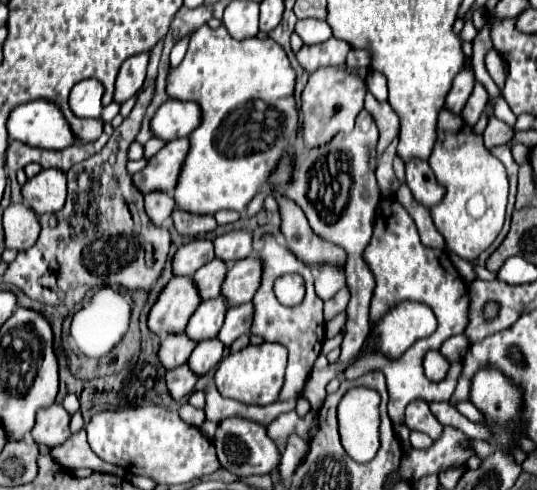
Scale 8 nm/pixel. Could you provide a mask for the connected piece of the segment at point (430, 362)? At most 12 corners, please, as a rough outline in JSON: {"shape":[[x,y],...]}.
{"shape":[[440,351],[426,353],[424,371],[430,381],[444,381],[450,363]]}

